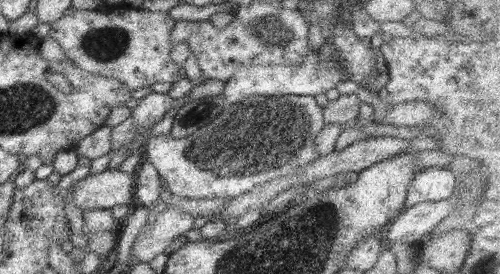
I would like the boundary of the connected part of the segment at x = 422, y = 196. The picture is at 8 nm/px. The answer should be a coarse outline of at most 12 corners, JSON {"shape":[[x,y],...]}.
{"shape":[[442,167],[418,171],[409,208],[453,196],[457,175]]}

